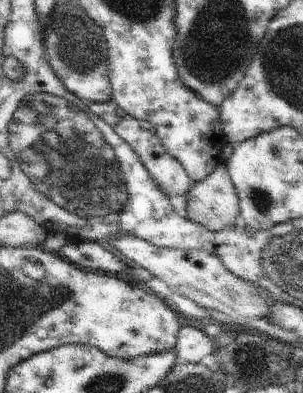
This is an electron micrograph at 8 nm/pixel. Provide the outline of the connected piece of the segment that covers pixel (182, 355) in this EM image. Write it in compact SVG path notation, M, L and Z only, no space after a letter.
M183 326L180 328L178 339L175 345L178 364L200 364L200 361L210 355L216 349L214 340L193 326Z

